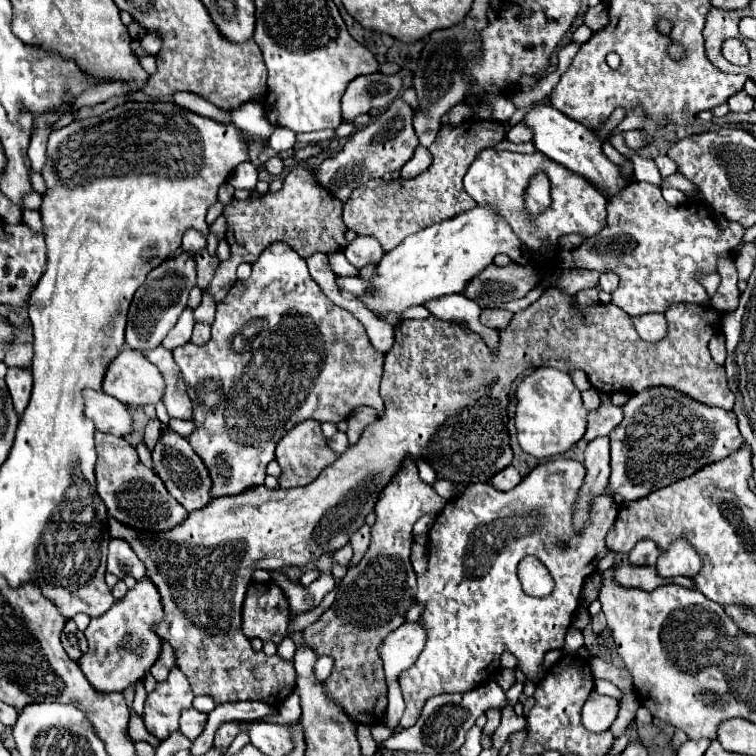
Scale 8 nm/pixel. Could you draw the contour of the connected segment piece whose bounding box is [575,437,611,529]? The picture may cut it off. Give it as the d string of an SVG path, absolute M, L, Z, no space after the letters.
M609 437L593 439L585 449L585 485L583 493L577 501L577 513L575 513L575 527L581 529L581 525L587 519L589 503L595 495L603 495L607 489L609 479Z

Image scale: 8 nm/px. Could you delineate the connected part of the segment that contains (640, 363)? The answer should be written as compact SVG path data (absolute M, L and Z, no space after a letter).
M547 289L527 309L517 311L507 327L497 329L501 339L497 349L489 349L477 333L461 329L459 325L437 321L435 317L429 317L429 323L427 319L403 319L395 325L395 345L385 355L381 379L385 415L367 427L361 439L355 445L349 445L333 465L325 467L311 485L295 489L267 489L265 485L259 485L233 497L219 497L209 501L205 509L191 511L181 525L167 531L143 531L109 519L109 535L131 545L161 593L165 619L155 629L175 649L177 667L187 675L195 695L211 695L217 703L265 701L267 705L279 707L293 693L297 673L291 661L285 661L279 655L267 657L265 653L253 651L241 629L241 609L251 583L251 573L255 569L281 569L291 565L305 567L323 553L333 553L345 547L351 535L365 525L365 517L375 509L381 491L387 487L391 477L401 471L407 457L413 461L425 459L441 479L453 483L489 483L493 475L511 465L513 459L507 431L507 407L511 383L521 373L543 365L567 373L581 369L587 373L593 389L603 391L605 395L671 387L699 402L732 410L735 397L728 388L725 369L713 361L709 352L709 339L721 331L721 311L705 305L677 303L665 311L667 335L661 341L649 343L641 341L639 333L633 329L633 319L617 305L599 303L579 319L573 313L571 303L573 297L561 293L559 289Z

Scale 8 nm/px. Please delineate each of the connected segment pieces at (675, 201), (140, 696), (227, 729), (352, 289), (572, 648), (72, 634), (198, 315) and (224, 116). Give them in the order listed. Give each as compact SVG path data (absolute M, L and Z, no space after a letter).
M663 189L663 197L669 205L677 207L677 205L683 205L687 201L687 197L679 191L679 189Z
M140 679L137 681L137 684L135 686L135 695L134 695L134 700L133 700L133 709L135 712L142 717L143 715L143 710L144 710L144 703L147 697L147 693L145 692L143 680Z
M229 721L229 723L223 723L221 727L219 727L219 731L215 733L215 749L221 753L221 755L227 755L227 749L229 749L229 745L233 743L233 739L237 737L237 725L233 725L233 721Z
M337 277L335 283L337 283L339 291L349 291L353 295L359 295L367 289L367 281L361 281L357 277Z
M569 629L569 633L567 633L567 637L565 637L565 645L563 645L563 649L567 651L567 653L575 653L579 647L583 647L585 643L583 643L583 633L581 631L577 631L577 629Z
M67 621L63 633L61 633L61 643L67 651L67 655L73 659L73 661L79 661L85 653L87 653L87 639L83 635L83 631L77 629L75 621Z
M203 293L203 301L201 301L201 305L193 311L193 315L195 315L195 321L197 321L197 323L205 323L205 325L211 325L211 323L213 323L213 319L215 319L215 303L213 303L211 295Z
M175 91L175 93L173 93L173 101L175 101L177 105L181 105L183 109L191 109L191 111L195 111L195 113L213 117L213 119L217 119L217 121L231 121L231 115L229 115L229 113L223 113L223 111L217 109L213 103L205 101L203 97L199 97L199 95L195 95L195 93Z

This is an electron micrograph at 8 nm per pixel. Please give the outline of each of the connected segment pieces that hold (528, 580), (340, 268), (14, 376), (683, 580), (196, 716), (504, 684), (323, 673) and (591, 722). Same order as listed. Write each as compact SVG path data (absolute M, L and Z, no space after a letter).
M525 557L517 571L523 591L531 597L547 597L553 593L555 583L549 569L537 557Z
M343 251L331 253L331 255L329 255L329 263L331 263L331 269L333 269L335 275L357 275L357 273L359 273L349 261L345 261Z
M17 367L9 369L7 375L5 375L5 383L9 387L15 413L21 417L23 411L25 411L25 407L27 407L27 403L29 403L31 389L33 389L31 371L29 369L17 369Z
M629 564L623 565L615 569L613 579L615 579L615 583L619 583L623 587L637 587L637 589L648 592L661 585L671 583L683 585L687 589L695 589L695 583L687 577L679 576L669 579L659 577L655 566L631 567Z
M193 707L191 709L185 709L181 713L181 733L193 741L203 731L205 721L207 721L207 715L205 713L201 713L201 711L193 709Z
M501 669L499 677L497 677L497 683L501 685L503 691L509 691L515 681L517 681L517 679L515 679L515 669Z
M319 657L315 664L315 677L317 677L319 681L324 681L331 674L333 665L334 661L331 657Z
M593 691L583 705L581 721L583 721L585 729L589 729L591 733L603 733L615 721L617 711L619 711L617 699L605 697L605 695L599 695Z

